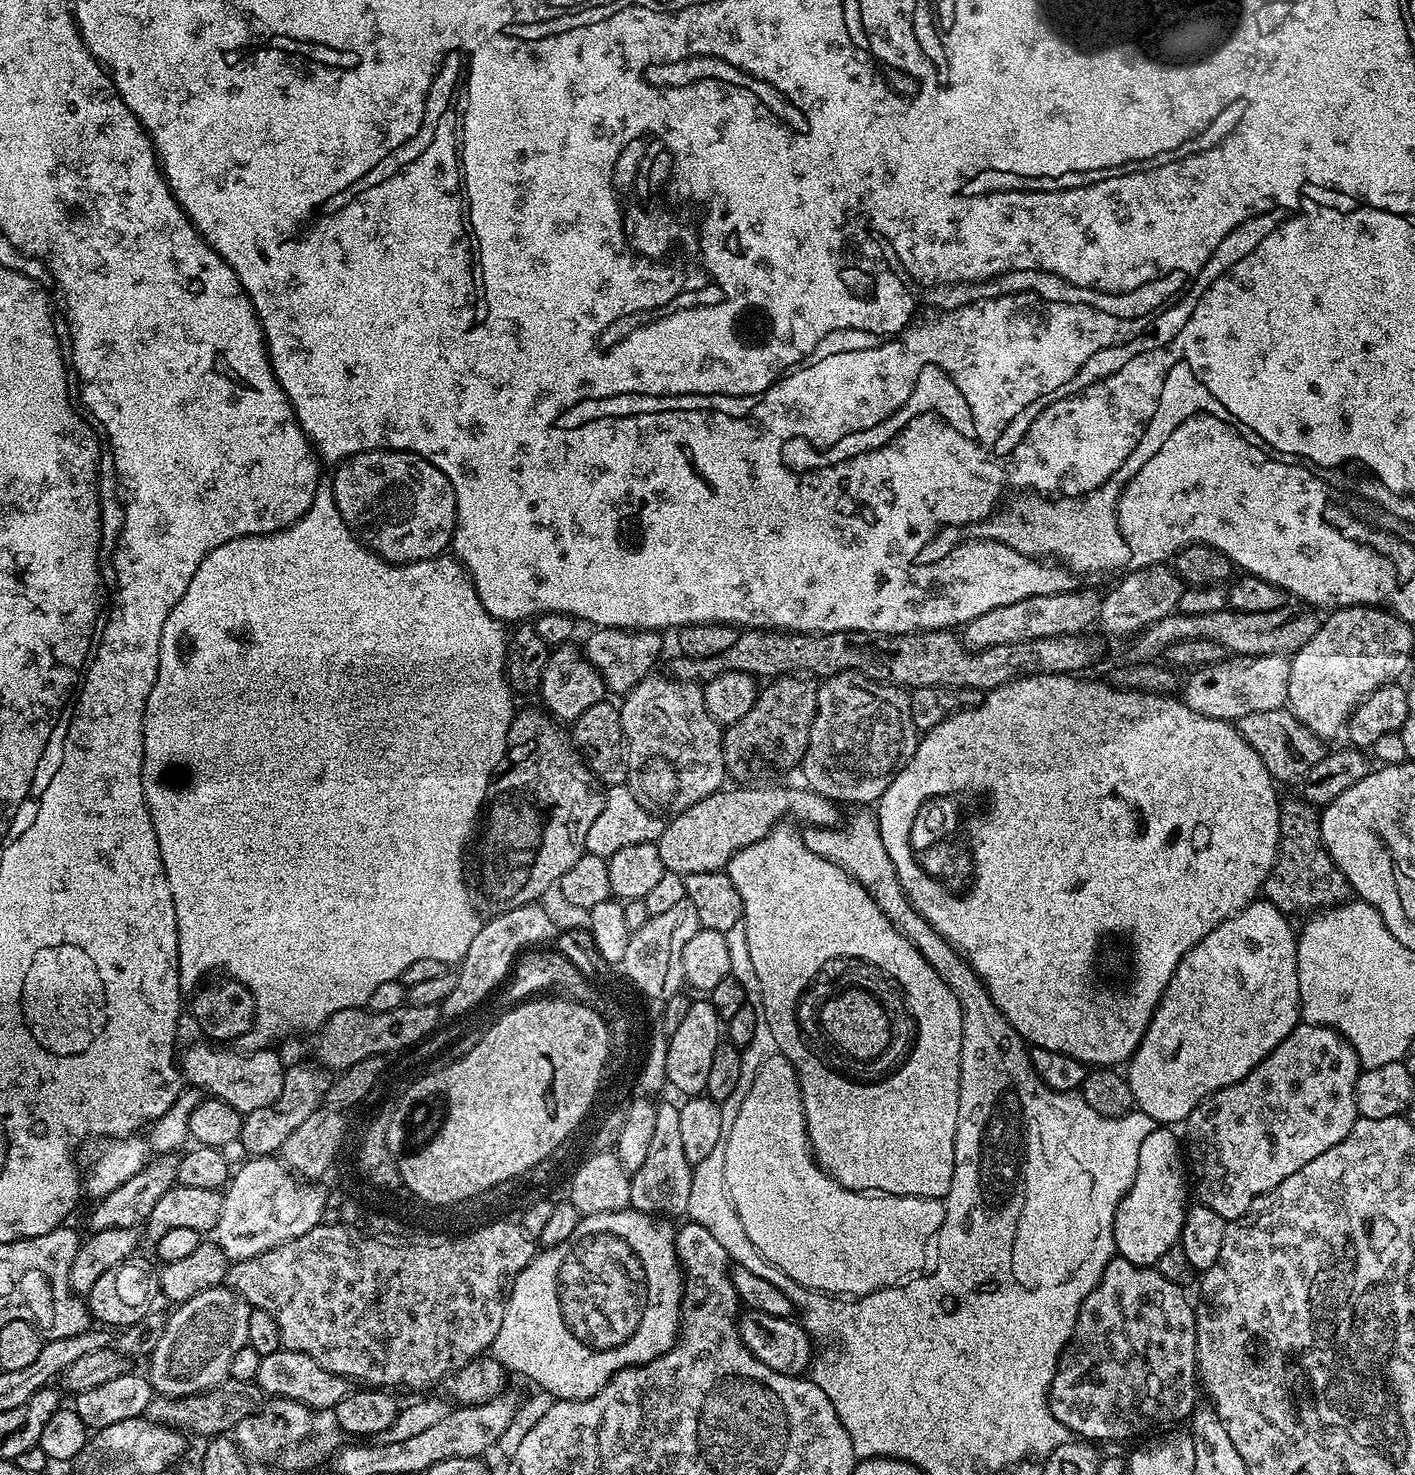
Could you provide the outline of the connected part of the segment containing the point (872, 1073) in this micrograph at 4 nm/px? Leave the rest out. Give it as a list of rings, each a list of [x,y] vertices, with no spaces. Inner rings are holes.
[[[828,956],[828,961],[817,966],[812,977],[805,981],[795,1010],[793,1023],[797,1026],[801,1045],[806,1046],[825,1072],[836,1072],[838,1078],[849,1087],[884,1087],[911,1064],[920,1045],[920,1022],[904,981],[890,974],[890,969],[860,956]]]

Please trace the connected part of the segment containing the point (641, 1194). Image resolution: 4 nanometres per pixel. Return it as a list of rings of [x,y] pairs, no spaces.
[[[674,1103],[656,1104],[656,1117],[650,1134],[650,1150],[646,1154],[646,1162],[638,1166],[636,1172],[630,1176],[630,1205],[637,1212],[647,1212],[649,1216],[657,1218],[672,1218],[668,1216],[683,1217],[690,1206],[690,1186],[692,1185],[693,1165],[686,1158],[686,1150],[682,1150],[682,1137],[680,1137],[678,1114],[679,1107]]]

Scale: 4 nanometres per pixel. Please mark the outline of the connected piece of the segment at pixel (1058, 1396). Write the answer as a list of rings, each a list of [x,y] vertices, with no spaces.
[[[1113,1258],[1102,1268],[1100,1281],[1084,1299],[1078,1317],[1080,1345],[1061,1355],[1048,1397],[1054,1418],[1058,1418],[1073,1437],[1084,1442],[1128,1440],[1151,1428],[1191,1417],[1198,1406],[1196,1396],[1200,1394],[1196,1366],[1196,1312],[1184,1292],[1181,1285],[1163,1278],[1155,1267],[1140,1267],[1123,1258]]]

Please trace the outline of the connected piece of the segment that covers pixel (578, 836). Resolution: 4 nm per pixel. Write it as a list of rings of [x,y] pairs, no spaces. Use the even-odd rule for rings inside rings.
[[[537,708],[517,711],[513,715],[508,731],[507,767],[493,779],[486,801],[488,825],[480,840],[480,884],[500,910],[539,901],[539,896],[551,884],[552,887],[559,885],[562,874],[566,874],[566,870],[570,870],[570,866],[585,855],[586,830],[592,821],[592,816],[588,814],[581,820],[576,816],[582,815],[592,804],[593,769],[584,763],[569,733],[565,729],[563,732],[560,729],[563,727],[551,715]]]

